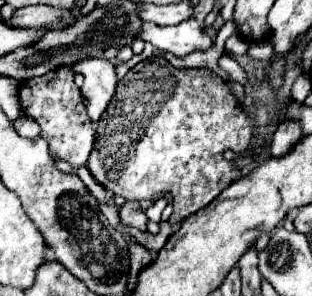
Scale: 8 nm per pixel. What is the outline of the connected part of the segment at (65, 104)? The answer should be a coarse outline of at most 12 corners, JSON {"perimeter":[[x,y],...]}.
{"perimeter":[[68,66],[22,82],[52,156],[86,164],[96,124]]}

